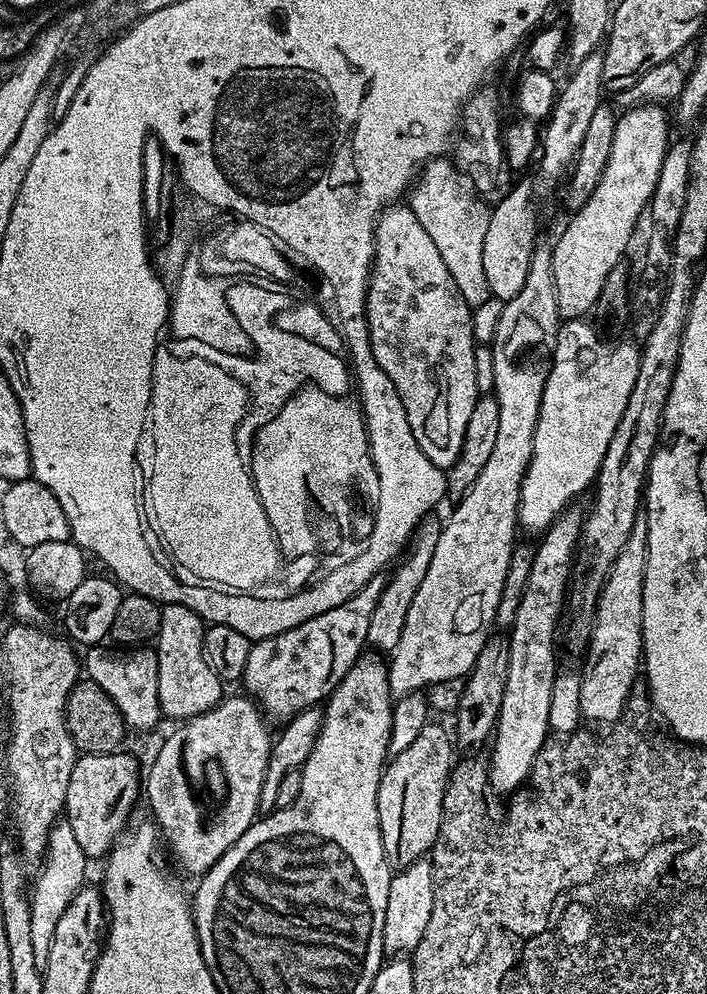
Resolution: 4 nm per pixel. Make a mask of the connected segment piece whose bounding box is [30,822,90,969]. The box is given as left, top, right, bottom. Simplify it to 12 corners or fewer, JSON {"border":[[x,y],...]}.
{"border":[[57,822],[30,888],[34,959],[43,969],[90,858]]}

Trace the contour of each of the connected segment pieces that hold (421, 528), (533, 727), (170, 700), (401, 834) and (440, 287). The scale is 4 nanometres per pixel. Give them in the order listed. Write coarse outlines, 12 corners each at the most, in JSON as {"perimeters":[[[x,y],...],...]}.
{"perimeters":[[[429,514],[370,617],[367,647],[392,653],[442,524]],[[582,512],[539,537],[507,639],[488,782],[531,777],[550,736]],[[161,607],[154,639],[158,702],[183,722],[209,712],[225,685],[204,657],[206,624]],[[429,722],[387,761],[378,822],[389,869],[431,853],[454,767]],[[400,202],[364,317],[434,466],[478,399],[473,309]]]}

